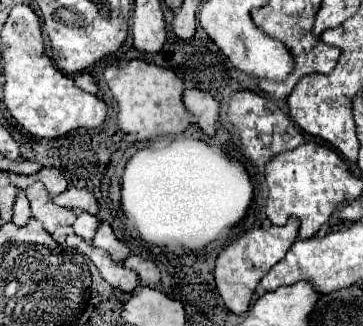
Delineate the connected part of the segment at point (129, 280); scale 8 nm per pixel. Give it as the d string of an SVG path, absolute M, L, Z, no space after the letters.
M70 234L70 236L66 238L66 244L72 246L72 248L76 248L78 252L86 254L86 256L96 264L96 268L100 270L102 278L104 278L110 286L114 286L114 288L118 288L118 290L122 290L122 292L134 292L134 290L138 288L138 284L140 284L138 274L132 272L132 270L128 270L128 268L124 268L122 264L114 262L104 250L92 246L92 244L86 242L86 240L80 240L76 234Z

